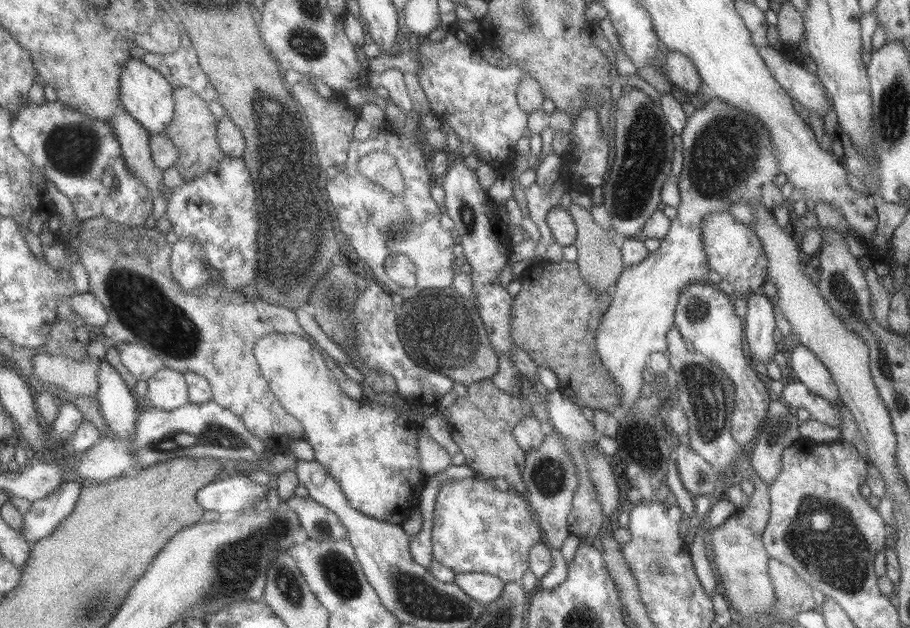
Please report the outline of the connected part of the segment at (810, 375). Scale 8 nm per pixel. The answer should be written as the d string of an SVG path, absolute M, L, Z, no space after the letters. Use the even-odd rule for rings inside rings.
M792 345L786 356L793 372L792 377L802 382L812 394L834 406L839 405L838 390L829 371L810 350L802 345Z

